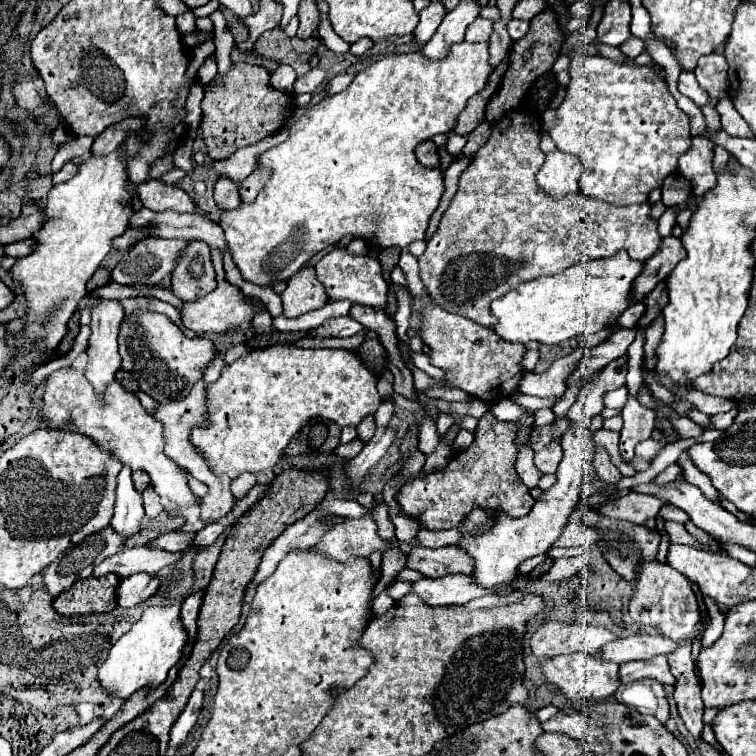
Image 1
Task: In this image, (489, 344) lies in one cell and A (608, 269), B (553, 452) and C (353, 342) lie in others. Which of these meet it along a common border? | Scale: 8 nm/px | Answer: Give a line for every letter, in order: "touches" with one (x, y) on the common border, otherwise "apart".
A: touches (507, 340)
B: apart
C: apart

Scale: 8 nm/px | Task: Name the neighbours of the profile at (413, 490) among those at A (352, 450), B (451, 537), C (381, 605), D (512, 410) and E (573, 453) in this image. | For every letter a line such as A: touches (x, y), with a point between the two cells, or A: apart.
A: apart
B: touches (437, 529)
C: apart
D: touches (500, 419)
E: touches (496, 509)

